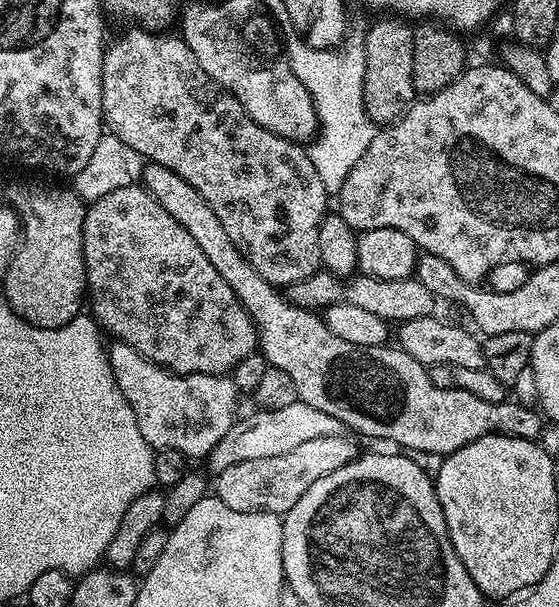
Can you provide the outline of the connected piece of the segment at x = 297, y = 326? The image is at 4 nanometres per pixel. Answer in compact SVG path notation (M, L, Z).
M156 163L144 167L140 184L157 200L159 207L199 243L199 251L207 255L211 267L215 267L227 287L235 291L257 329L259 352L270 366L288 374L300 401L327 415L335 415L346 430L354 429L365 437L378 437L381 441L394 441L402 445L397 447L414 454L448 455L488 433L505 433L528 441L540 438L543 417L536 408L516 405L512 399L487 403L479 399L479 395L471 395L471 391L435 387L428 368L411 359L401 348L389 349L388 344L363 347L339 339L339 335L327 327L324 316L290 304L282 294L282 298L277 294L280 292L271 282L254 271L249 260L231 243L231 235L223 231L219 215L211 211L207 199L203 199L183 175L175 175L175 171Z

